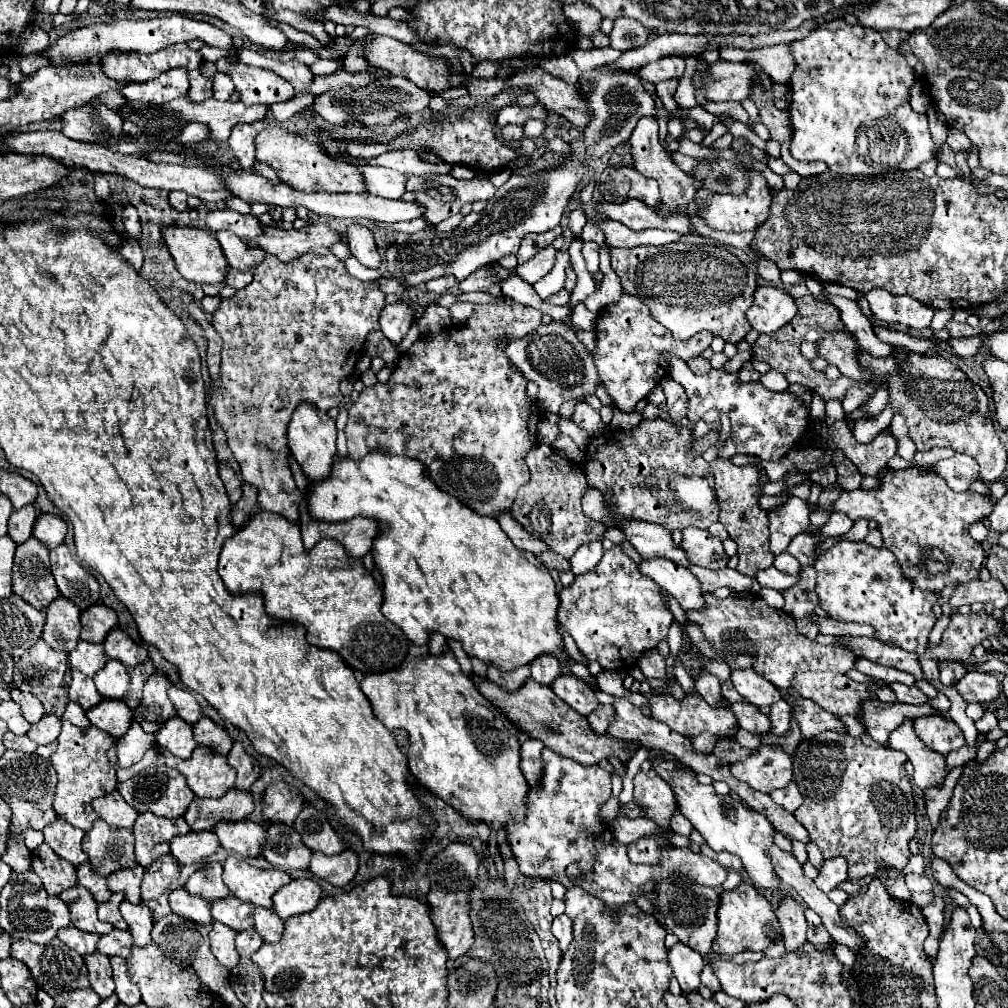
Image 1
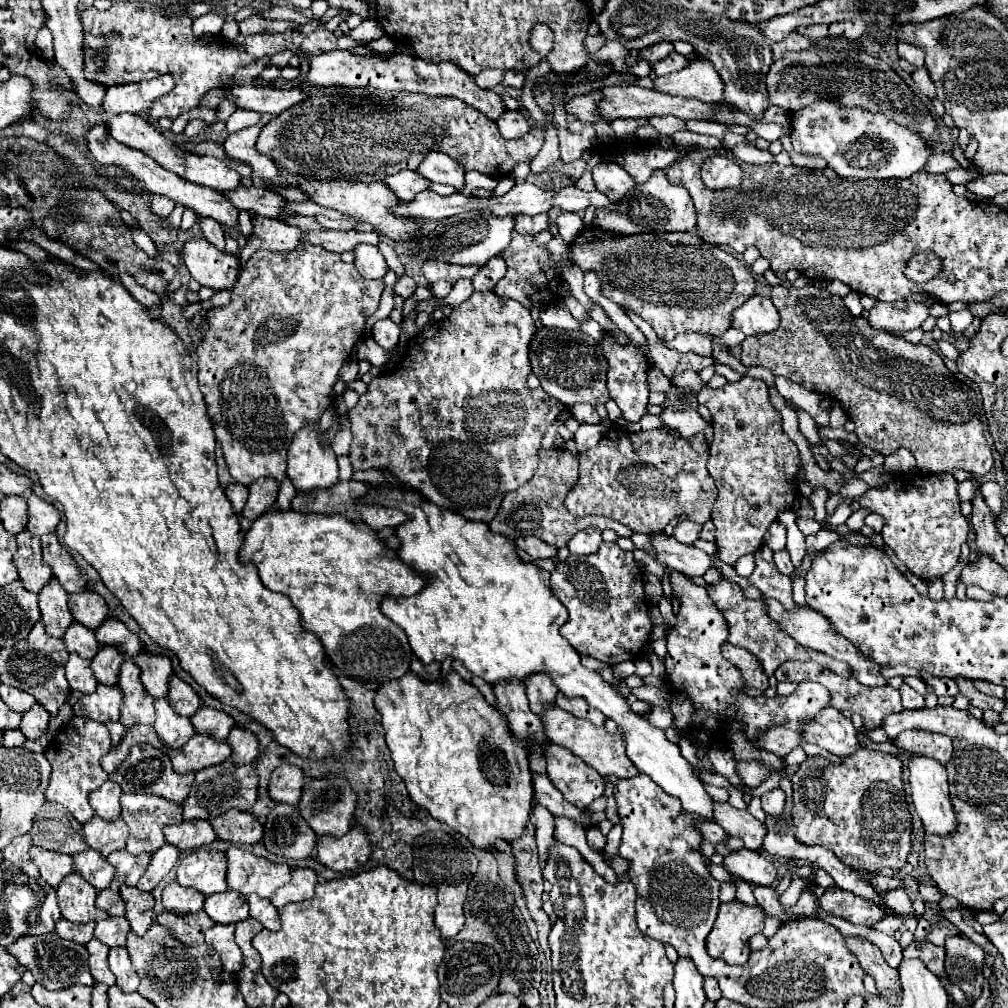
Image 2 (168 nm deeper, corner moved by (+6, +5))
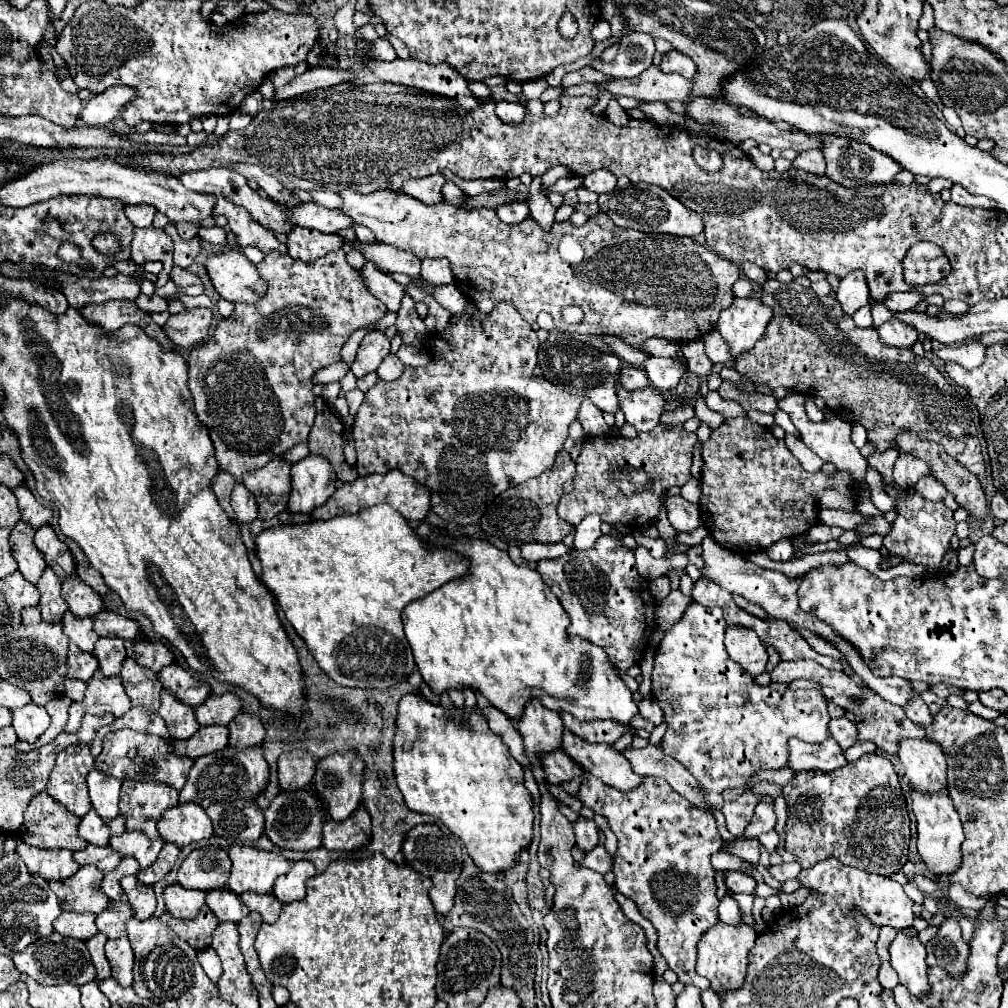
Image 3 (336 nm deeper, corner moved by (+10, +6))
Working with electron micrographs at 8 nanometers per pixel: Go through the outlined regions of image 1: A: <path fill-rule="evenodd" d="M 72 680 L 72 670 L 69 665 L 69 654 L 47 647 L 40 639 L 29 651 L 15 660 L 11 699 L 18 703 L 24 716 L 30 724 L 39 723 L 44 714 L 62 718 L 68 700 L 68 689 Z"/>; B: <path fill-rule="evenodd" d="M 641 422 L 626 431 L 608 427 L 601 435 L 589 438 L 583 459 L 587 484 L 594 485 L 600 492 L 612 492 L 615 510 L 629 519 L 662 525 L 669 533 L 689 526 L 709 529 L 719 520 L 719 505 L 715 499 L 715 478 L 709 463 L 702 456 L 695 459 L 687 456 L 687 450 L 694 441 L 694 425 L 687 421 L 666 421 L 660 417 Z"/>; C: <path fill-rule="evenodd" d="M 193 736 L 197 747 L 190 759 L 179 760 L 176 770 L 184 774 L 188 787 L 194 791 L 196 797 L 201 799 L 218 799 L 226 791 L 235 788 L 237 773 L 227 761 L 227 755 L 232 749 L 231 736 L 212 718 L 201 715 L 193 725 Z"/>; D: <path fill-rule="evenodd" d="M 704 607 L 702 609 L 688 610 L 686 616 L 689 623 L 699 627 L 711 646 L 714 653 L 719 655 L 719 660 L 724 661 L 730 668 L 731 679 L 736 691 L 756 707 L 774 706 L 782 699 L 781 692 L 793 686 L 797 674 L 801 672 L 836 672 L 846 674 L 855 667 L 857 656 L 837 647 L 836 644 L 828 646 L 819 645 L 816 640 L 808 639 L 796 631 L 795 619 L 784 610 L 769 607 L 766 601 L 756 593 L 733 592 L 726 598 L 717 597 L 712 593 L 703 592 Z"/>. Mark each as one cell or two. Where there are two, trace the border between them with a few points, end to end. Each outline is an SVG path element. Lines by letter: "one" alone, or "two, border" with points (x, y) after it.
A: two, border (12, 687), (31, 692), (38, 699), (46, 713)
B: one
C: two, border (197, 746), (207, 747), (216, 754), (226, 756)
D: two, border (731, 671), (752, 669), (781, 691)

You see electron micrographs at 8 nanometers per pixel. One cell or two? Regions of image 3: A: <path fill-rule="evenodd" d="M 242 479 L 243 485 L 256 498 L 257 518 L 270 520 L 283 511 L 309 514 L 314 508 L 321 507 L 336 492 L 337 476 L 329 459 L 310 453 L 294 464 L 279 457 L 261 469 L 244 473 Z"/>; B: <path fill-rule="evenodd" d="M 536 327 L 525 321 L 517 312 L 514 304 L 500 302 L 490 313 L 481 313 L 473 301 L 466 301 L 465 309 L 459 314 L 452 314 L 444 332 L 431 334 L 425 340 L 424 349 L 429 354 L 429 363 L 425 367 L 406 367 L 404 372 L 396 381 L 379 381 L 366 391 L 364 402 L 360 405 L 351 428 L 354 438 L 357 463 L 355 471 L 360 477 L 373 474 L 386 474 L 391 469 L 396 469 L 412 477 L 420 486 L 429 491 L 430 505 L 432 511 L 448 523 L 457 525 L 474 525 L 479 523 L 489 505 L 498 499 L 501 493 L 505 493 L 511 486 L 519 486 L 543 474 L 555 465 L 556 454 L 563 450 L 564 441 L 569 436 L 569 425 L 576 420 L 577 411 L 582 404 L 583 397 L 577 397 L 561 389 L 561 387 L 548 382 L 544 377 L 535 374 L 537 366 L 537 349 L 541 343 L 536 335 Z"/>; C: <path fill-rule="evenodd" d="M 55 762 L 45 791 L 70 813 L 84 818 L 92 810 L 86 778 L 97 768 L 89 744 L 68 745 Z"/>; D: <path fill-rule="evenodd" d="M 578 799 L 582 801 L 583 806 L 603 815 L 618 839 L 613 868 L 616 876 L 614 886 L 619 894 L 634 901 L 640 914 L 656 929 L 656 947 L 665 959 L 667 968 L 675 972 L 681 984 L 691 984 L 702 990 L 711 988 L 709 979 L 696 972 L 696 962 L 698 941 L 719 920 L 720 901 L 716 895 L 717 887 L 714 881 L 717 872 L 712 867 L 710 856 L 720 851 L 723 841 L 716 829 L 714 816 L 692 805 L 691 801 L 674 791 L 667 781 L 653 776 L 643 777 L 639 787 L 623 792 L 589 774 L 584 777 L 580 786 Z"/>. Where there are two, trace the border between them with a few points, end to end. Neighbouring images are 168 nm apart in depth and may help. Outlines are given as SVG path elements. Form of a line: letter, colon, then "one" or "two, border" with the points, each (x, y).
A: two, border (291, 464), (290, 492), (286, 504), (288, 510)
B: one
C: one
D: one

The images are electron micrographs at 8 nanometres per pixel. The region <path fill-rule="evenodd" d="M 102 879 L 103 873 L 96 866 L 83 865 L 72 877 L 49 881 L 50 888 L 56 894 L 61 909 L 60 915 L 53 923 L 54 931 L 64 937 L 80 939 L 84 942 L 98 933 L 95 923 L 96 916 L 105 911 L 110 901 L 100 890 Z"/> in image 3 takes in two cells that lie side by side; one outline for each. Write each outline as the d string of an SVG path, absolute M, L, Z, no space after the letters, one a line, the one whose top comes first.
M83 865L72 877L49 881L52 892L56 894L61 912L103 913L110 899L104 896L100 885L103 873L94 865Z
M61 912L54 920L53 929L64 937L86 942L98 933L95 919L92 913Z

